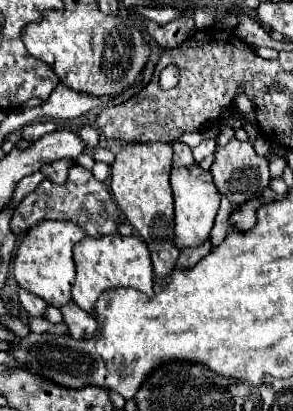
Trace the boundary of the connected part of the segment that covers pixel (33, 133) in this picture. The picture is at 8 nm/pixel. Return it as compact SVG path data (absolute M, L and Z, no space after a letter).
M33 122L33 124L27 124L23 128L23 138L27 142L37 142L41 136L45 136L49 132L55 132L55 124L53 122Z

